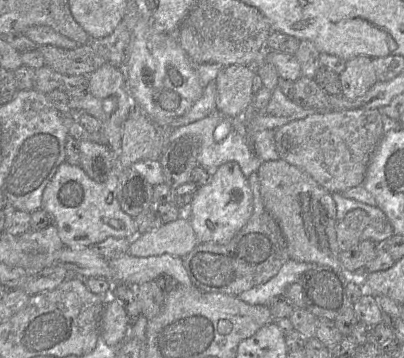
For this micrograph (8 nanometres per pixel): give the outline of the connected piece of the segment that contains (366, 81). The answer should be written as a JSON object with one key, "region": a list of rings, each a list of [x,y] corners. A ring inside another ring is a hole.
{"region":[[[361,55],[346,61],[344,71],[339,74],[344,97],[355,100],[378,82],[372,59]]]}

